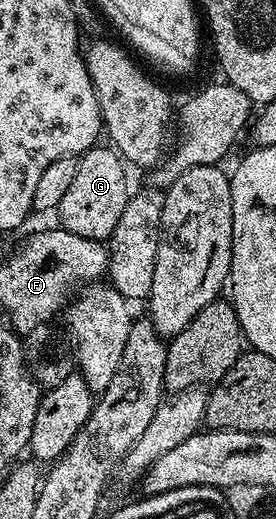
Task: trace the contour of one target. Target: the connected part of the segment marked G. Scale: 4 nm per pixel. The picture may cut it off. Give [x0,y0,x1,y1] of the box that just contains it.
[58,145,130,241]

